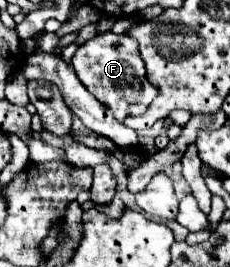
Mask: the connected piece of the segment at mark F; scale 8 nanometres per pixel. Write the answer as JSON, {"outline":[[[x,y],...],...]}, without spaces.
{"outline":[[[112,31],[98,35],[76,49],[72,57],[72,67],[84,87],[104,103],[118,121],[124,121],[128,115],[142,115],[152,99],[158,95],[158,89],[152,87],[146,79],[144,61],[140,59],[136,39],[128,35],[116,35]]]}

